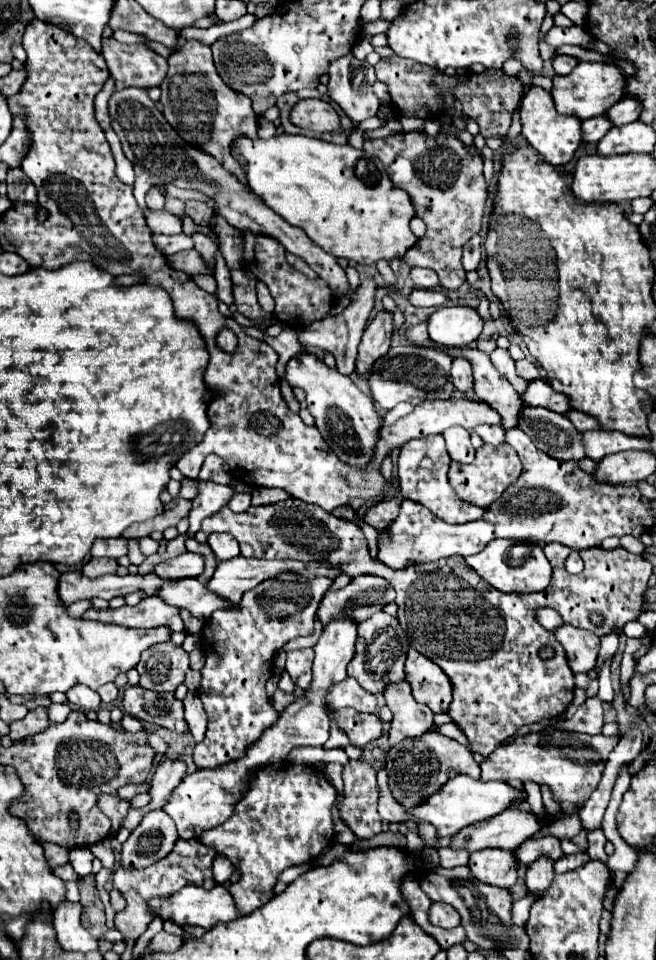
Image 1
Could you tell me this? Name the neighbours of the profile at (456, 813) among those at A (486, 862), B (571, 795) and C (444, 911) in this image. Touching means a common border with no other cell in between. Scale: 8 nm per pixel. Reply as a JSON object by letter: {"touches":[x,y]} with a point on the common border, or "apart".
{"A":"apart","B":{"touches":[493,780]},"C":"apart"}

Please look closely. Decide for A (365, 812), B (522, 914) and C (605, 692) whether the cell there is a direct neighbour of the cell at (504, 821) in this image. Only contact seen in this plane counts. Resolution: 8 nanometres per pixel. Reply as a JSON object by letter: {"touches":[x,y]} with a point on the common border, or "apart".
{"A":"apart","B":"apart","C":"apart"}

